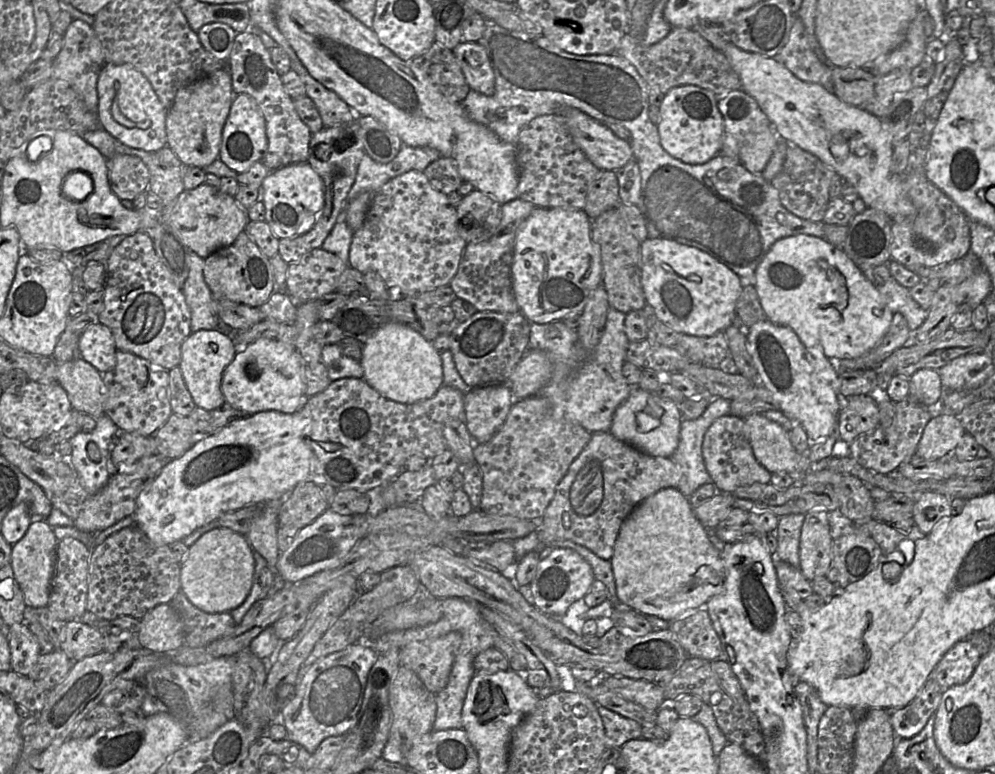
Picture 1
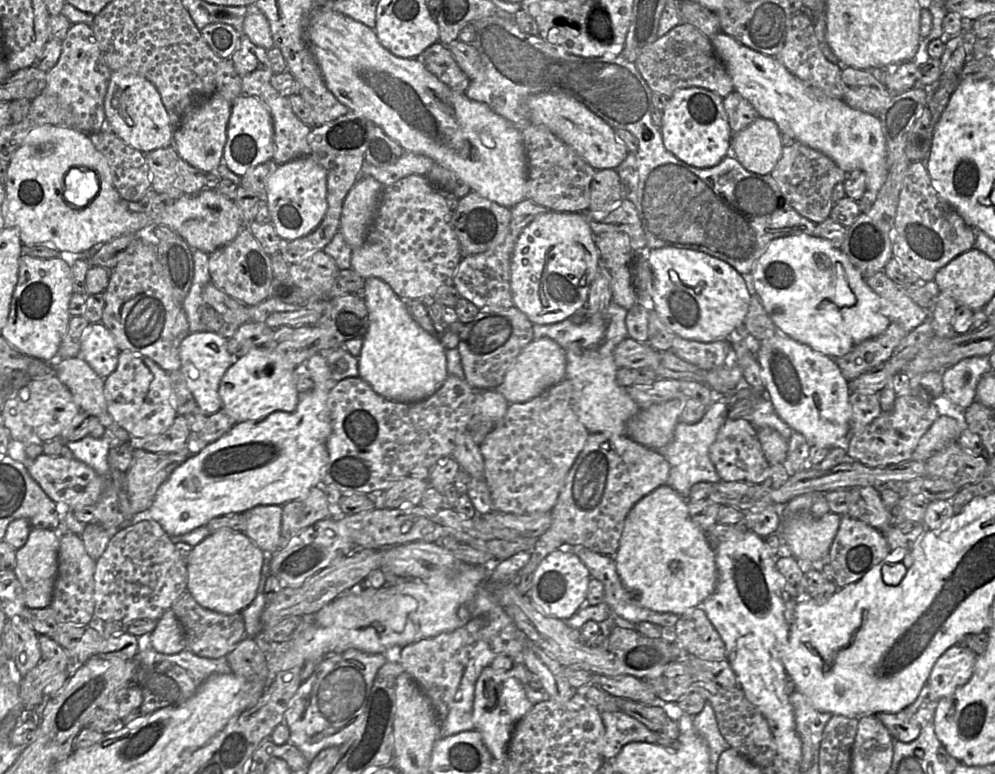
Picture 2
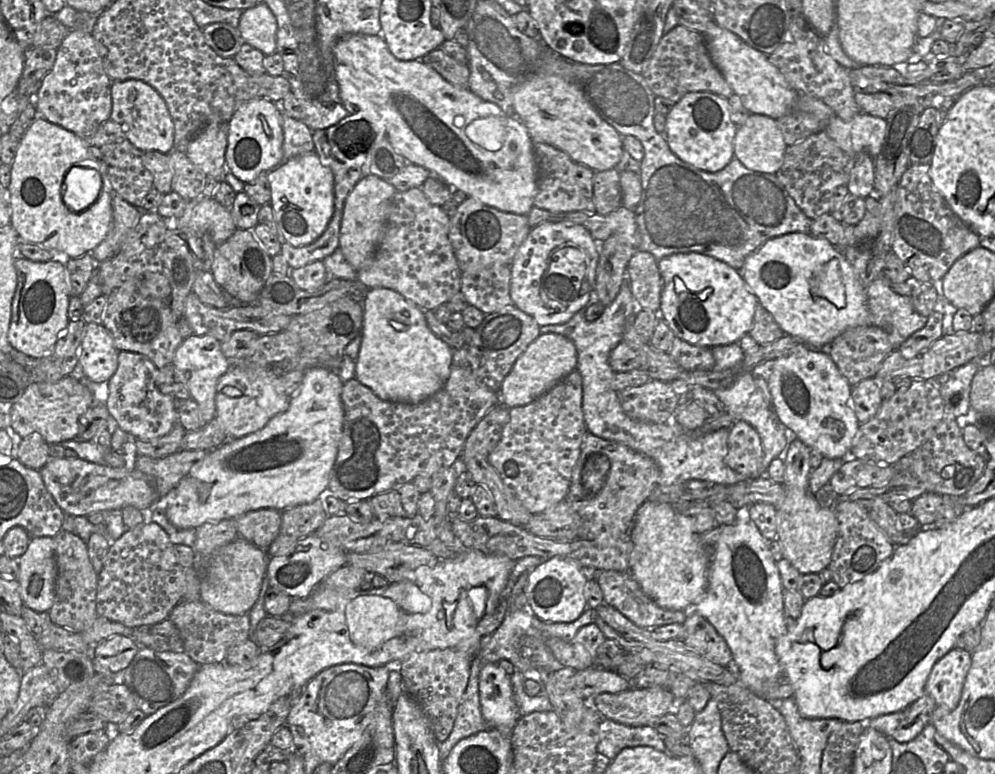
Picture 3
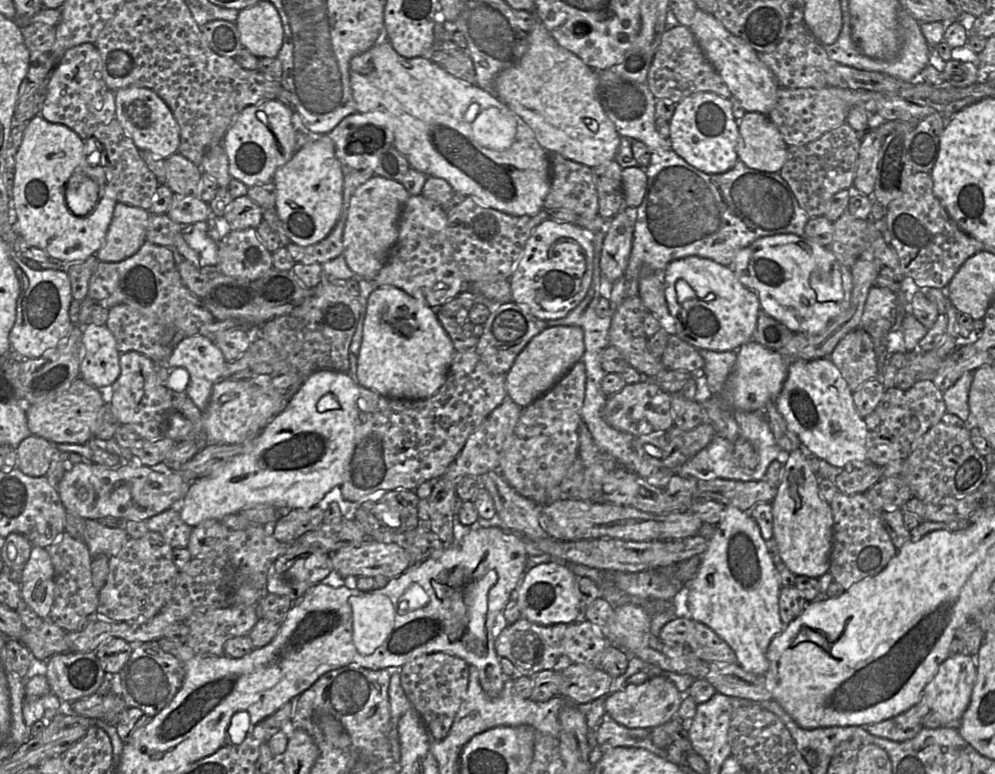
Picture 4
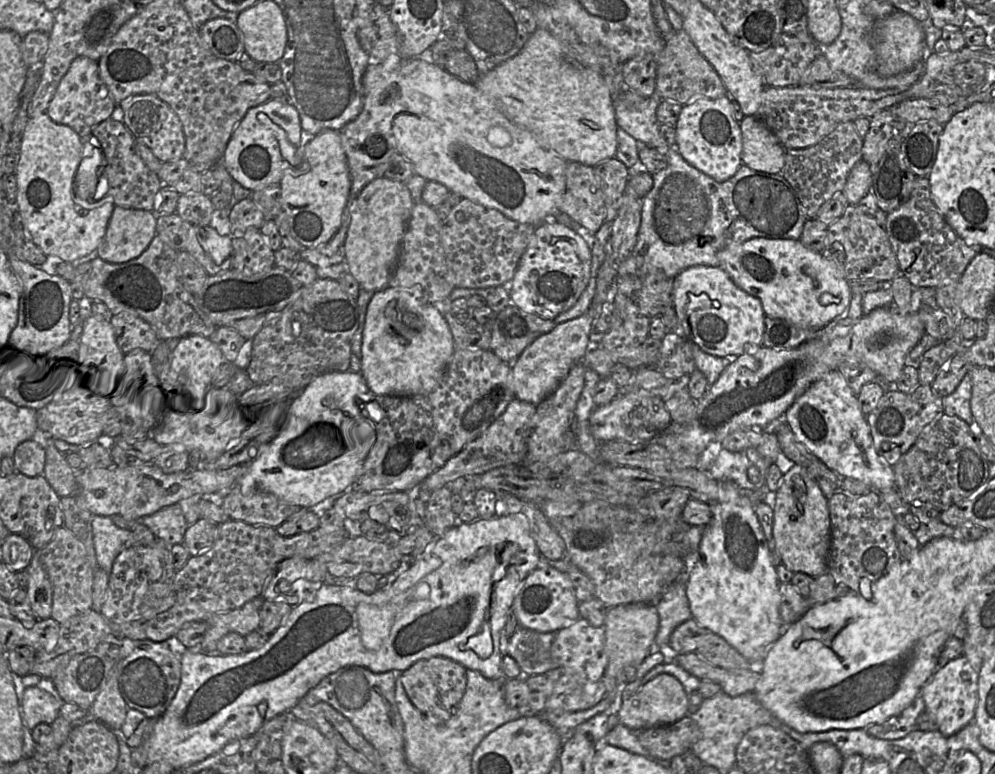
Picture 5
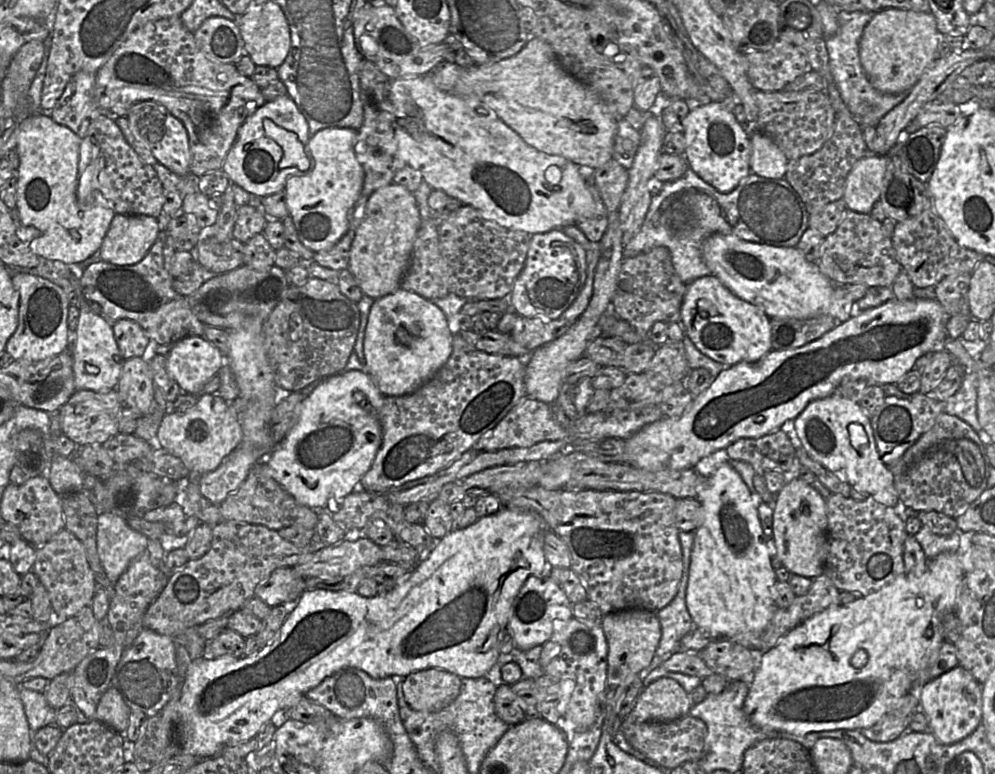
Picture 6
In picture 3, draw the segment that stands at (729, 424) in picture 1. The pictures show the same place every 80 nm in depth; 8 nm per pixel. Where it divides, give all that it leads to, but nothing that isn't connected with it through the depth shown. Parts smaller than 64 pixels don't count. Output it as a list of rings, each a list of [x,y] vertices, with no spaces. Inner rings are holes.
[[[735,421],[729,428],[726,465],[749,479],[757,479],[766,475],[762,461],[763,446],[758,432],[746,421]]]

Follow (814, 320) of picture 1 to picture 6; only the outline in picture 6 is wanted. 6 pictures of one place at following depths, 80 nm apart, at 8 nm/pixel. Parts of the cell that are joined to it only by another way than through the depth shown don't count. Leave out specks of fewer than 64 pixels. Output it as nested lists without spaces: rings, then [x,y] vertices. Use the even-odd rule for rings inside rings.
[[[716,233],[704,241],[702,253],[712,275],[738,297],[760,307],[769,318],[808,319],[831,315],[844,322],[854,315],[857,301],[845,297],[840,284],[833,283],[821,272],[818,263],[808,261],[796,247],[776,247]]]

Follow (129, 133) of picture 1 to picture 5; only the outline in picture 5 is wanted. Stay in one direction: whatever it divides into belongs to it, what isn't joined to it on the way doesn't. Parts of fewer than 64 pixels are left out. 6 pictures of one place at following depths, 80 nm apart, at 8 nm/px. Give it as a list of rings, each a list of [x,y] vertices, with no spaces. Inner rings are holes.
[[[136,94],[125,98],[118,107],[123,111],[123,123],[135,139],[147,145],[162,162],[183,158],[185,152],[183,125],[169,104],[155,94]]]

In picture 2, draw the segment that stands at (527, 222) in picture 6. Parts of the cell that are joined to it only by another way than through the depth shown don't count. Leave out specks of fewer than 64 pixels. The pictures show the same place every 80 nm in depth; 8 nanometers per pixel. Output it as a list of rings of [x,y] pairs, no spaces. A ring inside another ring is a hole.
[[[323,6],[316,9],[312,13],[308,20],[306,28],[306,40],[308,47],[319,66],[326,87],[341,103],[347,106],[350,111],[347,114],[337,118],[336,120],[333,120],[321,126],[312,127],[308,135],[308,144],[311,148],[310,156],[313,157],[326,170],[327,173],[328,207],[323,220],[321,221],[319,226],[310,234],[294,240],[286,240],[281,238],[279,244],[279,252],[283,255],[289,265],[301,263],[311,257],[314,253],[323,250],[325,246],[333,239],[334,235],[340,230],[340,218],[344,200],[350,189],[356,184],[358,179],[360,179],[361,167],[365,161],[368,121],[371,121],[372,123],[380,126],[383,131],[390,138],[398,142],[405,151],[424,155],[431,158],[432,160],[434,160],[435,163],[452,171],[456,175],[458,181],[465,182],[470,186],[471,190],[479,193],[481,196],[487,198],[490,201],[493,201],[501,206],[511,209],[513,206],[526,199],[528,166],[522,139],[522,128],[516,126],[509,120],[494,112],[487,104],[469,99],[468,97],[466,97],[465,92],[460,93],[452,90],[446,84],[441,82],[435,75],[430,73],[417,59],[400,58],[393,55],[380,44],[373,29],[369,28],[368,26],[364,25],[359,21],[353,20],[348,16],[334,11],[330,7]]]

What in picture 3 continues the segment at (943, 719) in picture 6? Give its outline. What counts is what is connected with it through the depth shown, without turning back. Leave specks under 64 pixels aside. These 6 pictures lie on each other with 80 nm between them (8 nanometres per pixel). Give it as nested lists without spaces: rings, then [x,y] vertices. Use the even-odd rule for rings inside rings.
[[[954,647],[933,666],[925,684],[925,692],[930,694],[940,708],[954,710],[961,699],[964,683],[972,664],[972,653]]]

